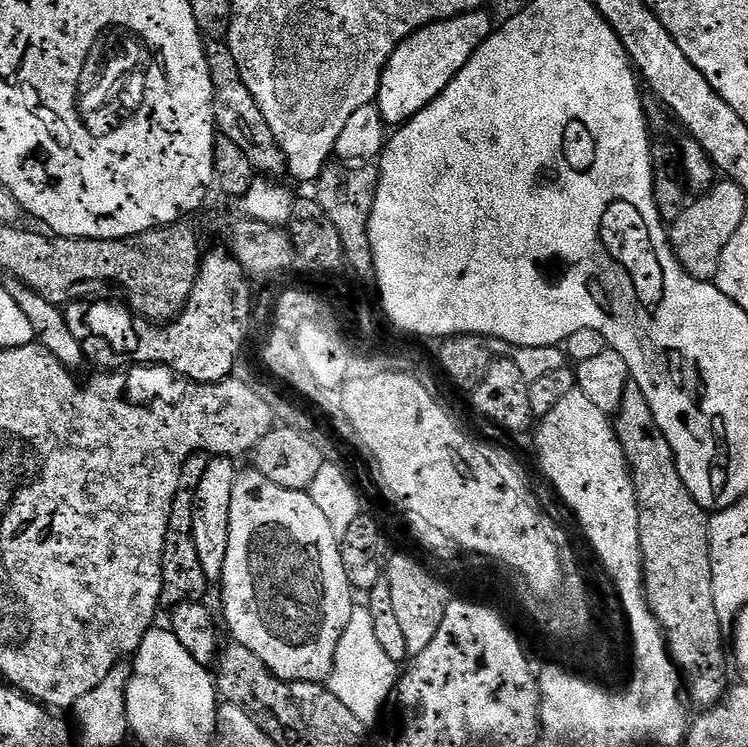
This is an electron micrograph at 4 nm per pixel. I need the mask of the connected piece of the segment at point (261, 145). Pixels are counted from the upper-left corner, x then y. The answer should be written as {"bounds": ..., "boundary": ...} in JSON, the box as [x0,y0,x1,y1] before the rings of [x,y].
{"bounds":[204,38,286,178],"boundary":[[[212,38],[204,45],[206,62],[210,66],[210,82],[214,86],[214,118],[216,131],[221,136],[230,138],[230,142],[246,153],[246,158],[256,167],[257,173],[268,178],[283,177],[286,172],[284,155],[278,146],[270,126],[266,126],[266,118],[258,102],[254,102],[254,94],[246,90],[246,82],[242,82],[242,73],[234,62],[234,54],[230,54],[227,43],[220,38]]]}

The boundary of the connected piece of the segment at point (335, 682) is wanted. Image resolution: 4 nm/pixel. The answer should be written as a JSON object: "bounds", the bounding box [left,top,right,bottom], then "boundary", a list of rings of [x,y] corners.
{"bounds":[326,607,398,726],"boundary":[[[353,607],[350,622],[346,622],[346,630],[342,630],[342,638],[334,654],[334,666],[328,675],[326,687],[332,691],[334,698],[338,698],[338,702],[343,702],[350,709],[354,718],[372,726],[379,718],[384,703],[393,699],[397,683],[398,666],[382,651],[367,607]]]}

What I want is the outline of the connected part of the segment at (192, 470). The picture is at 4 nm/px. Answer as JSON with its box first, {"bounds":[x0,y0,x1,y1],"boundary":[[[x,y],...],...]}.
{"bounds":[160,454,210,610],"boundary":[[[194,454],[190,458],[186,458],[186,462],[182,466],[180,488],[177,490],[172,503],[172,513],[166,530],[166,542],[162,550],[160,603],[168,610],[176,608],[182,603],[203,601],[205,599],[204,591],[210,588],[206,574],[202,574],[202,562],[198,562],[198,546],[194,546],[194,534],[192,533],[192,494],[196,491],[208,462],[209,457],[207,455]]]}

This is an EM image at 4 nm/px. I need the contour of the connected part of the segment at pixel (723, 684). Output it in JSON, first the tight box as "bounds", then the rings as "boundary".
{"bounds":[614,382,730,710],"boundary":[[[629,382],[626,390],[622,394],[622,402],[620,409],[614,413],[614,427],[616,429],[616,441],[620,443],[620,449],[624,455],[624,461],[628,464],[628,474],[632,478],[632,485],[636,491],[636,505],[638,506],[638,538],[640,539],[640,559],[644,569],[644,597],[648,600],[649,610],[652,611],[653,617],[664,634],[664,640],[668,646],[668,652],[672,656],[672,662],[677,669],[682,670],[682,680],[686,685],[686,696],[693,705],[697,704],[697,709],[705,710],[714,707],[730,687],[728,680],[728,664],[724,661],[724,632],[722,629],[722,621],[718,618],[717,611],[714,610],[714,584],[712,582],[712,559],[710,558],[710,542],[708,541],[708,521],[709,513],[698,506],[698,502],[694,502],[694,498],[690,494],[690,490],[686,490],[686,486],[682,482],[682,478],[678,474],[678,466],[674,458],[670,446],[666,442],[666,438],[662,434],[662,430],[658,430],[658,422],[654,418],[654,414],[650,410],[650,402],[646,402],[646,394],[642,394],[640,387]]]}

